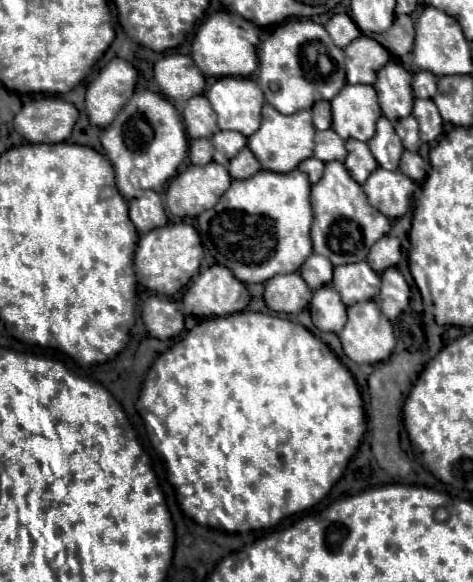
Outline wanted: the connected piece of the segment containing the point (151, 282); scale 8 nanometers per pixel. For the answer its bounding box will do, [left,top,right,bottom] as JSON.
[134,223,204,295]

